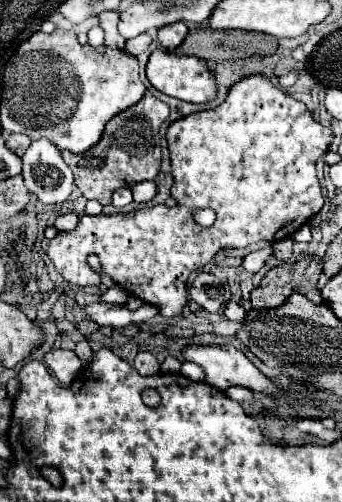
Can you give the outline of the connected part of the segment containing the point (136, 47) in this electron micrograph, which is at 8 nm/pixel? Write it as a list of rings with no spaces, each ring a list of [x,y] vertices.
[[[140,34],[140,36],[136,36],[136,38],[132,38],[132,40],[126,42],[124,52],[132,54],[132,56],[138,56],[138,54],[142,54],[150,46],[150,42],[152,42],[152,38],[148,34]]]

